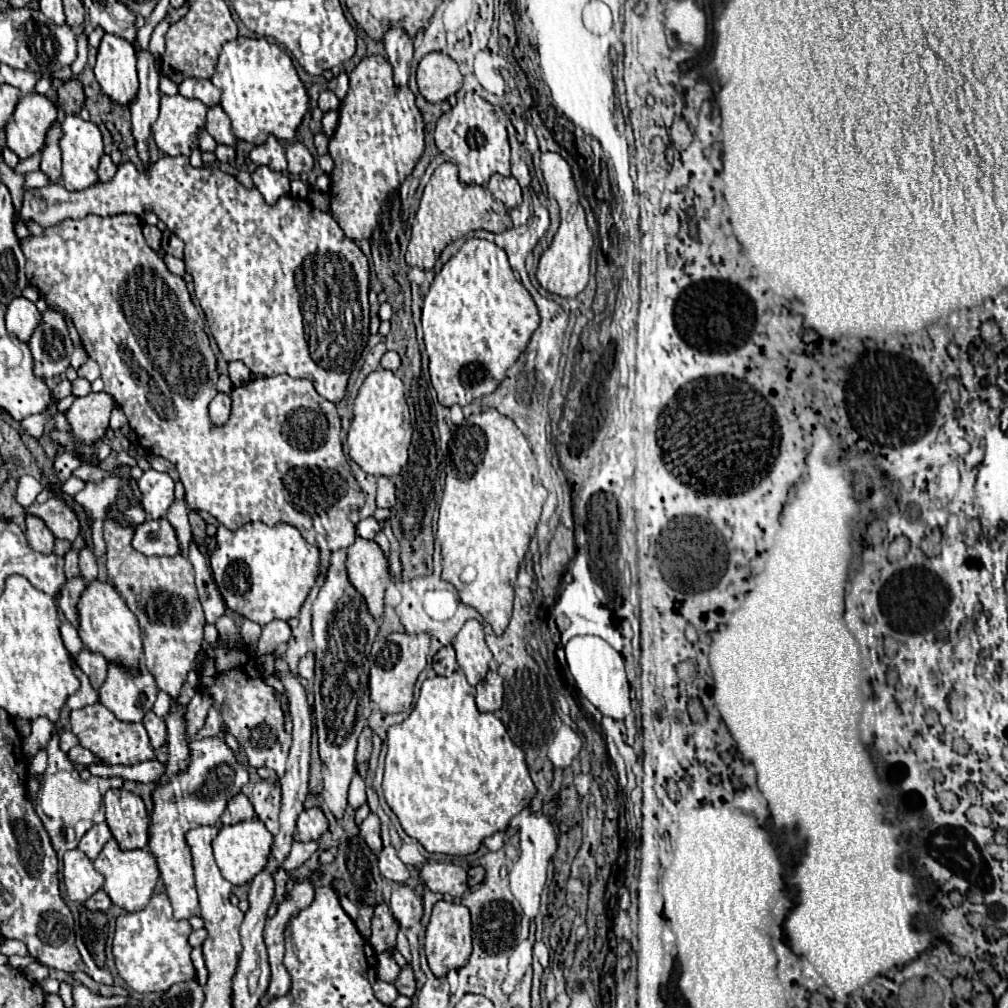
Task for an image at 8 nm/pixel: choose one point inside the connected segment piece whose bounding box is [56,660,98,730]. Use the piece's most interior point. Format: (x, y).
(86, 695)

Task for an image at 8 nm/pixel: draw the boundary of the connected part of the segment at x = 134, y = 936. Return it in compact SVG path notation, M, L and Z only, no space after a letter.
M160 892L150 898L150 904L140 910L140 912L126 912L116 918L116 934L114 934L114 944L112 944L112 954L114 954L114 964L120 974L120 978L140 994L146 992L164 992L170 990L176 982L188 982L188 978L196 976L196 970L190 960L192 946L188 946L188 936L192 934L192 926L188 920L176 920L172 916L172 904L168 902L168 894Z

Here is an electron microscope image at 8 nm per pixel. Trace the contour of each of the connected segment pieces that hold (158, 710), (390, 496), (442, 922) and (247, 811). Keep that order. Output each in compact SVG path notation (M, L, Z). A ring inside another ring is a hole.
M160 692L158 698L156 698L156 704L154 704L154 714L160 716L160 718L164 718L168 714L168 710L170 710L170 704L172 704L170 696L166 692Z
M380 476L378 478L378 494L376 494L376 504L378 508L392 508L396 504L396 494L394 494L394 484L390 478Z
M438 900L434 904L430 924L426 928L426 958L428 966L436 976L446 976L452 968L462 968L468 962L468 956L472 952L472 924L470 924L470 912L460 902L448 902Z
M240 792L240 794L236 794L236 796L228 802L228 806L226 806L220 822L222 822L224 826L228 826L228 824L242 822L242 820L252 820L252 818L254 818L254 808L252 808L250 800Z

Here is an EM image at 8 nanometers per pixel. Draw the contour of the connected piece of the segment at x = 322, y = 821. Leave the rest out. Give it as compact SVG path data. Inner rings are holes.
M314 806L314 808L308 808L308 810L300 812L300 816L296 820L294 840L296 842L318 840L326 830L328 830L328 818L324 816L322 808Z

